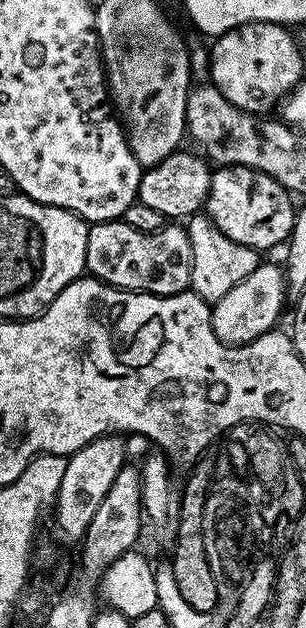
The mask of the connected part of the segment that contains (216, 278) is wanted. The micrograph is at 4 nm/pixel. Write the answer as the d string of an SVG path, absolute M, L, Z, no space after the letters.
M196 214L186 221L185 229L191 247L191 283L190 291L195 292L208 305L216 304L237 282L249 278L253 270L261 263L258 251L244 244L233 242L225 234L217 230L217 226L211 223L211 217L206 214Z

